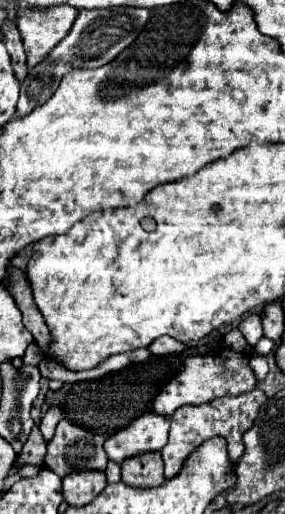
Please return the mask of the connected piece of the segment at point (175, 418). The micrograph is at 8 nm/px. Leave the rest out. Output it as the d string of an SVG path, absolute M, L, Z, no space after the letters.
M252 390L252 392L246 392L246 394L234 396L234 398L230 398L230 396L216 398L216 400L210 400L206 404L202 404L202 406L182 406L182 410L176 410L170 418L172 428L170 428L168 444L162 448L166 478L174 478L180 472L180 468L182 468L184 460L188 458L188 454L212 436L224 436L226 438L230 460L232 460L232 464L236 464L238 458L244 452L242 434L252 428L252 424L254 424L254 420L256 420L256 416L258 416L264 402L266 402L264 392Z

